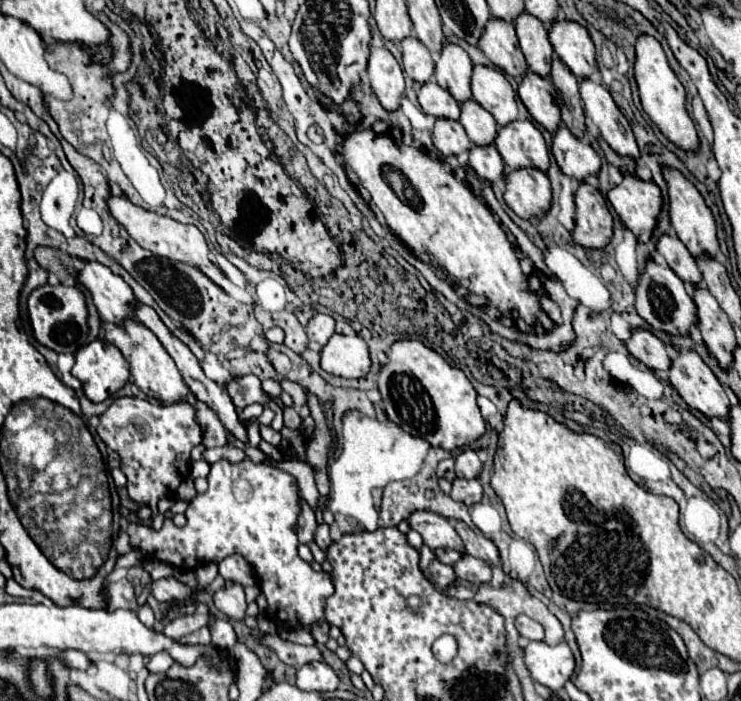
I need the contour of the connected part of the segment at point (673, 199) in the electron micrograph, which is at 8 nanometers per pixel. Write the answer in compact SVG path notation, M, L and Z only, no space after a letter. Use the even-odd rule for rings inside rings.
M664 169L664 179L668 181L668 193L670 193L670 219L672 219L672 227L678 235L678 239L686 245L686 249L690 251L690 255L694 259L708 255L708 257L716 257L720 243L716 237L716 225L714 225L714 215L708 209L708 205L704 203L702 195L698 193L698 189L676 169Z

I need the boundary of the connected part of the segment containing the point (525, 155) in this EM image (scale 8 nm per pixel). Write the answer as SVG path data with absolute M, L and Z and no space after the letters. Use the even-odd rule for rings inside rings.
M514 121L512 125L498 129L496 149L510 171L532 167L546 173L550 167L546 141L530 121Z

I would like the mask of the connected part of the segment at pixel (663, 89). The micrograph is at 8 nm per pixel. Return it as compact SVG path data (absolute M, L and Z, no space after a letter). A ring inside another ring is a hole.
M640 37L636 43L636 65L634 65L634 75L640 91L640 101L646 111L646 115L652 119L652 123L662 131L662 135L674 143L678 149L692 153L698 151L698 135L692 119L686 113L686 91L674 71L670 69L666 55L660 47L660 43L654 37Z

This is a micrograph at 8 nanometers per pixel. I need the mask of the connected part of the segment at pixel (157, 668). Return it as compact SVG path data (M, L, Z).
M162 651L151 657L147 669L150 673L166 672L173 664L174 660L170 655L165 651Z

